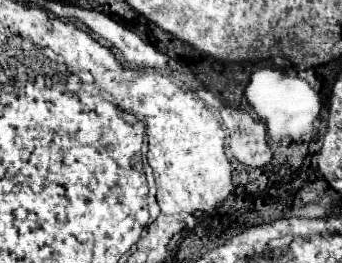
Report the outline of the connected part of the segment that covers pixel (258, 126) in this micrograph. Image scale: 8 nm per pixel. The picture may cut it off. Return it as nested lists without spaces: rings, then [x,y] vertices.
[[[221,107],[223,123],[231,133],[231,153],[247,167],[263,167],[271,159],[271,149],[265,141],[267,129],[263,121],[255,121],[249,113],[237,113]]]

